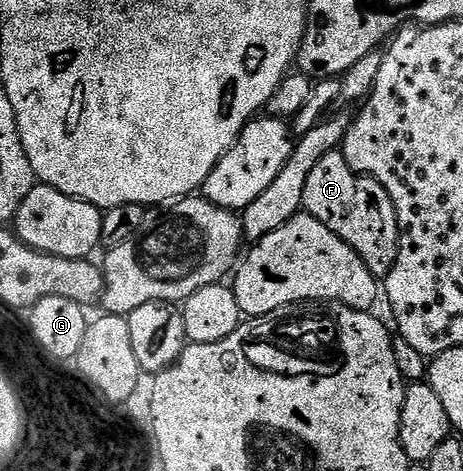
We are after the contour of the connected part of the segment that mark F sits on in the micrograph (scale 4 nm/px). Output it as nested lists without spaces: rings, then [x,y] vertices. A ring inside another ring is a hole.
[[[342,152],[327,153],[319,160],[317,167],[313,167],[313,171],[309,171],[309,179],[305,183],[303,209],[313,219],[325,223],[325,227],[329,227],[329,231],[333,231],[333,235],[345,239],[345,243],[349,243],[349,247],[353,247],[353,251],[357,251],[357,255],[361,255],[365,267],[369,267],[369,271],[373,271],[376,279],[387,278],[397,259],[399,224],[393,207],[393,199],[389,199],[389,195],[381,183],[377,183],[373,178],[364,174],[355,173],[353,167],[349,167]]]

